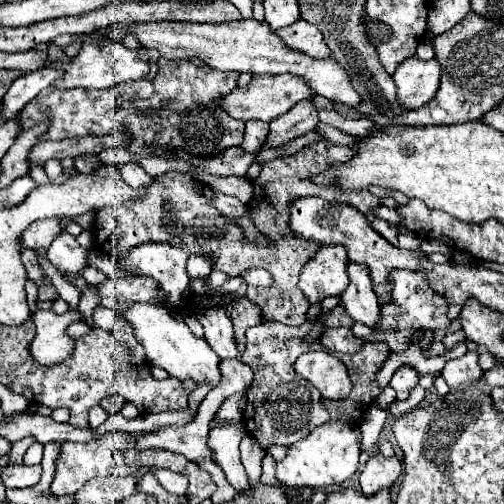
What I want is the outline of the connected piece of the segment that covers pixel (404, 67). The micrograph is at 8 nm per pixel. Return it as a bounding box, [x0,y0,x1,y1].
[393,56,441,110]

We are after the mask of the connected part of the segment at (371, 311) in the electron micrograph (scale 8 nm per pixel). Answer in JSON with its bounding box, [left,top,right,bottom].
[341,262,379,328]

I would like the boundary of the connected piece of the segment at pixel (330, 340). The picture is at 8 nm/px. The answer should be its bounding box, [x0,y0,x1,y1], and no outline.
[319,328,367,354]

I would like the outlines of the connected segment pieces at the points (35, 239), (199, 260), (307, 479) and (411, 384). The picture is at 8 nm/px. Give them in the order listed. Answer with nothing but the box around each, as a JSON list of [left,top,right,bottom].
[[21,218,61,248],[187,256,213,278],[277,422,361,488],[389,366,419,392]]

